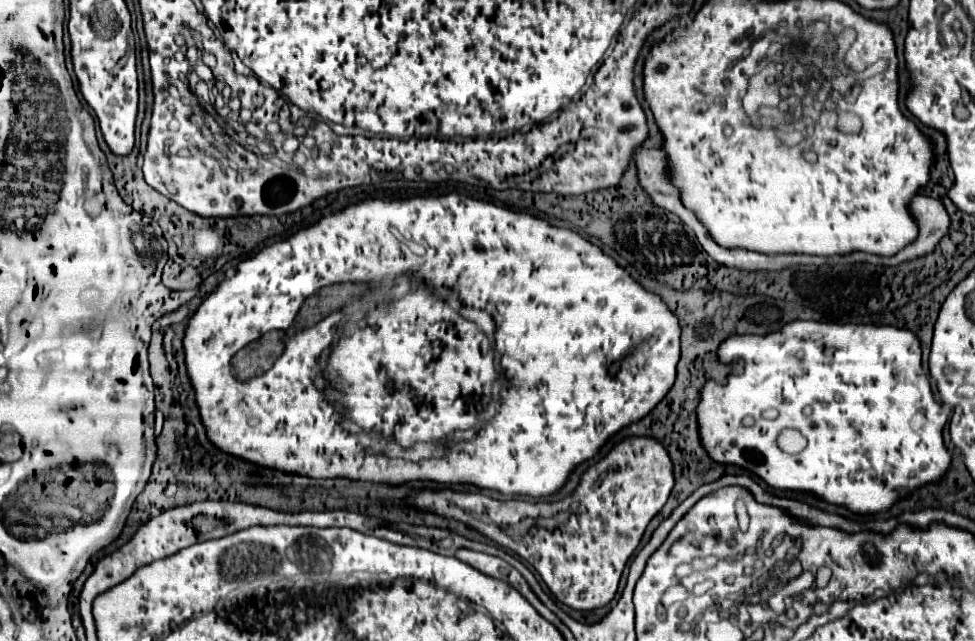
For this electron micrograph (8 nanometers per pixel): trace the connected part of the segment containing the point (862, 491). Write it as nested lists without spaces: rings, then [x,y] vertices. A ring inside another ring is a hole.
[[[796,320],[768,336],[730,336],[726,342],[722,342],[722,346],[718,350],[718,358],[720,358],[720,362],[728,364],[728,368],[730,368],[730,372],[726,376],[728,384],[720,386],[720,384],[708,380],[704,384],[702,398],[700,398],[700,410],[698,410],[700,438],[704,438],[704,446],[708,446],[708,452],[712,454],[712,458],[716,458],[716,462],[738,464],[738,466],[758,474],[762,480],[766,480],[774,488],[808,490],[832,504],[844,504],[852,512],[858,512],[858,514],[874,514],[880,510],[888,510],[908,490],[914,490],[916,486],[938,480],[950,466],[950,454],[942,444],[942,428],[950,416],[950,410],[934,400],[930,382],[922,370],[920,342],[918,342],[918,338],[914,338],[914,334],[910,330],[894,328],[894,326],[872,326],[872,324],[822,324],[822,322]],[[806,406],[812,408],[812,412],[808,416],[802,412]],[[784,428],[796,428],[802,432],[802,436],[806,436],[808,444],[802,452],[788,454],[778,448],[776,440]]]

